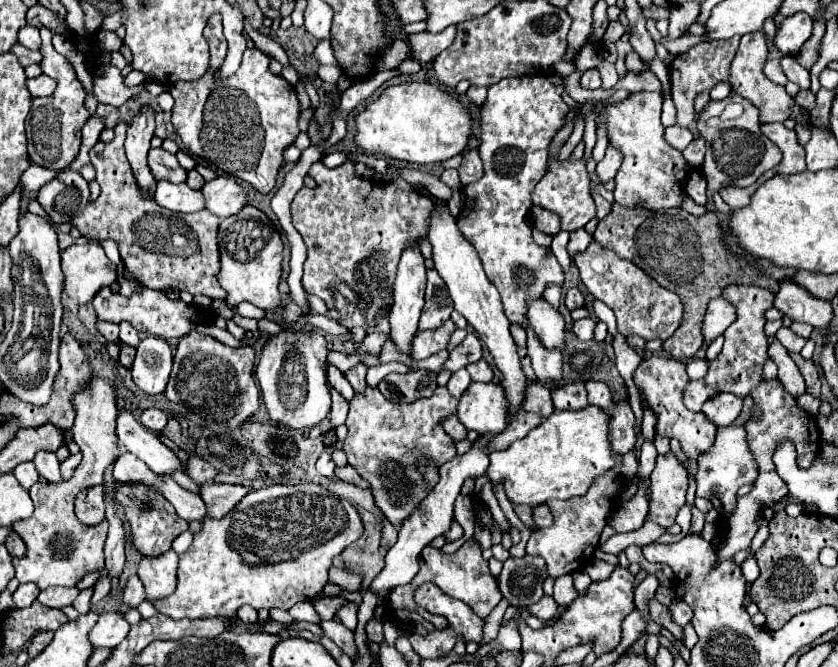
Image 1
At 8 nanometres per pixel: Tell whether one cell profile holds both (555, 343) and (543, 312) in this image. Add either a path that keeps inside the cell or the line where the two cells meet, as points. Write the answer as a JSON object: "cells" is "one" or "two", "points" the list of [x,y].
{"cells":"one","points":[[551,328]]}

